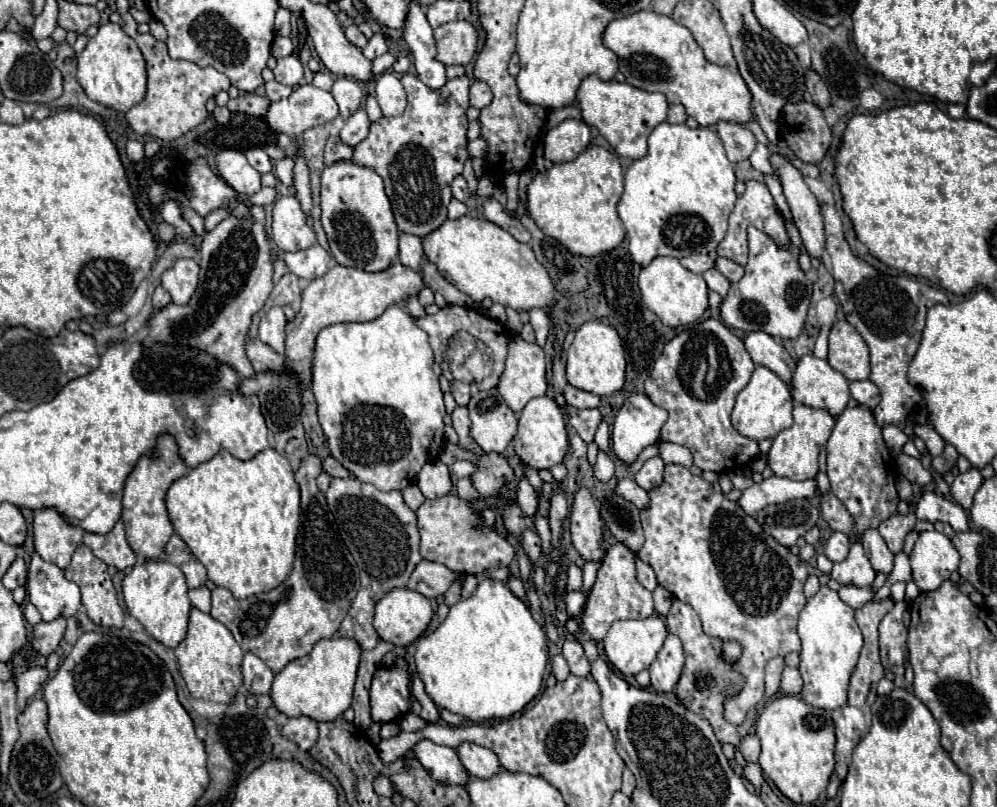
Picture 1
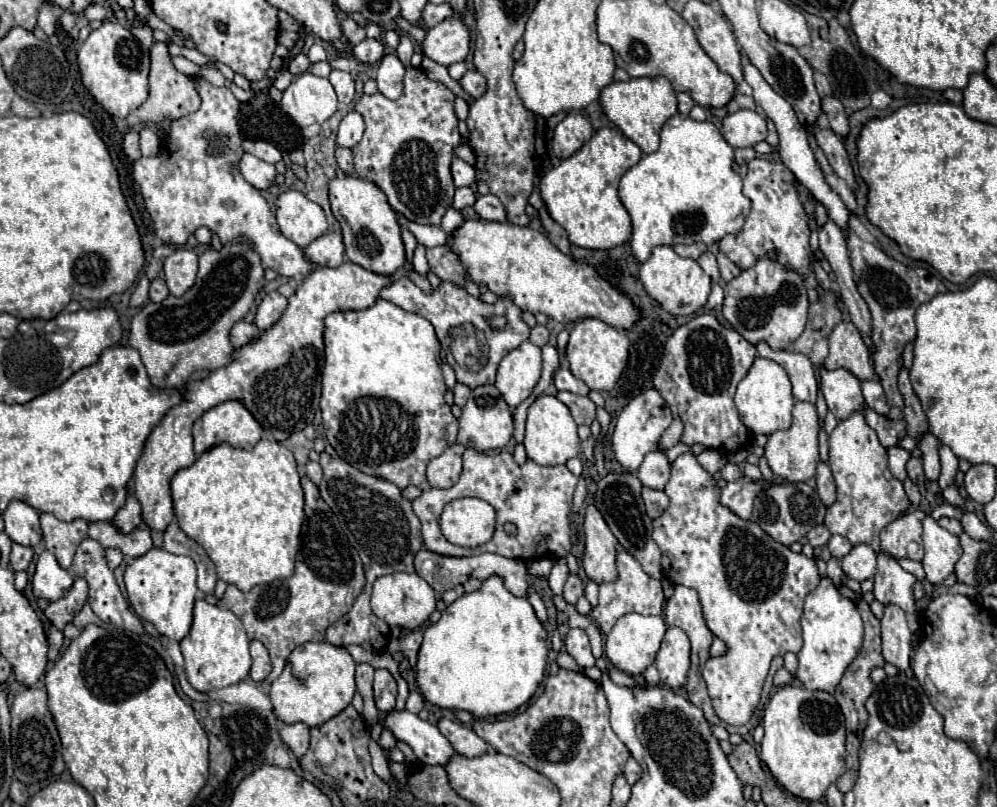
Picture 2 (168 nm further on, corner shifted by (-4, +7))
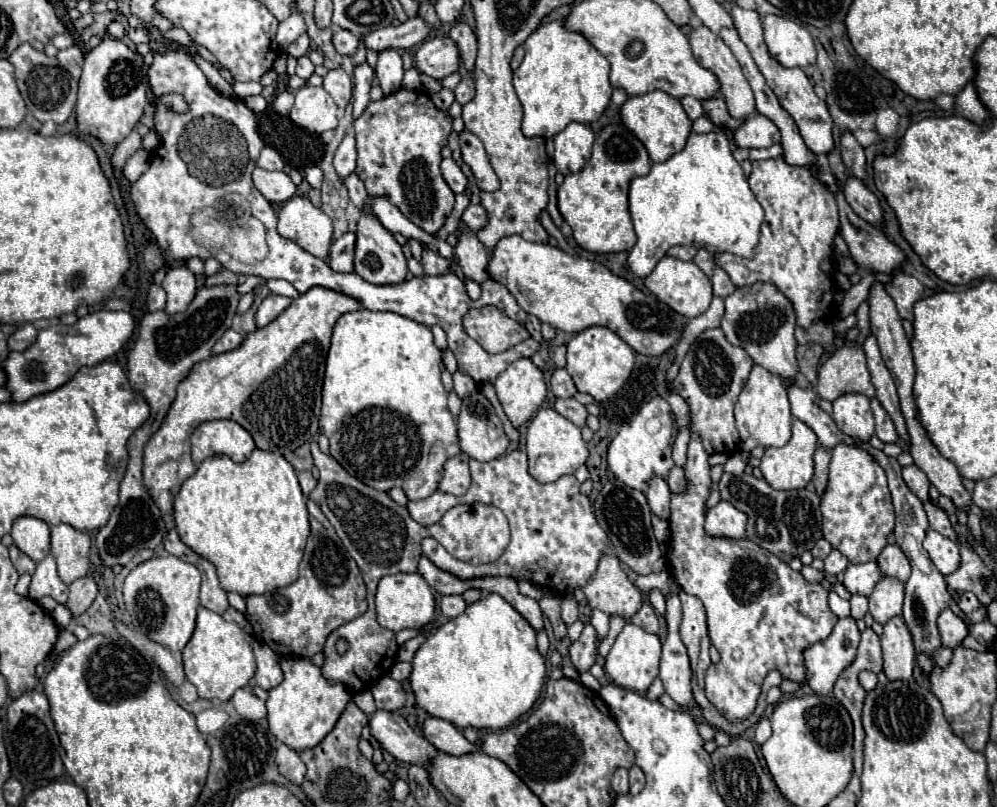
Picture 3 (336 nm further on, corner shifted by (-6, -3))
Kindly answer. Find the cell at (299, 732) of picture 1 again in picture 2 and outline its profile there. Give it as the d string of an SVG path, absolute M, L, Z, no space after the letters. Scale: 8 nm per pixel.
M303 723L283 725L279 735L281 735L283 743L293 751L293 755L297 759L301 759L305 755L305 751L309 749L309 727L305 727Z

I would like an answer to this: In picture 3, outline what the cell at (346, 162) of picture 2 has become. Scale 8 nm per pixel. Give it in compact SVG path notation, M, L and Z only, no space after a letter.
M351 173L349 177L345 177L343 179L343 185L347 187L347 191L349 191L349 199L359 207L359 209L365 209L367 207L367 191L365 191L365 185L361 183L361 179L355 175L355 173Z

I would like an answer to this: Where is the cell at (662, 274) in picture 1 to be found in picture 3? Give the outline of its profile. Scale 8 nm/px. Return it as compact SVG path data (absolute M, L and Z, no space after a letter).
M665 255L657 267L645 277L645 287L663 303L667 303L673 311L677 311L683 317L699 317L701 313L707 311L709 303L711 303L711 279L695 265L695 263L687 263L681 259L673 259L669 255Z

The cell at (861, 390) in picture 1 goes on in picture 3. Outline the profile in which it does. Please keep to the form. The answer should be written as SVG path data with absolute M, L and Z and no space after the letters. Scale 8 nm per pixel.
M877 397L871 399L871 411L873 411L873 417L875 417L875 435L883 443L897 443L899 435L895 431L895 425L893 425L889 413L883 409L883 405L879 403Z

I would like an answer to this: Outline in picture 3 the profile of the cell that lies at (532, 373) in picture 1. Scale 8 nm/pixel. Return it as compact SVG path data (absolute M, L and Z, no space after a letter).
M517 359L497 377L495 391L509 421L521 427L533 417L547 395L545 375L531 359Z

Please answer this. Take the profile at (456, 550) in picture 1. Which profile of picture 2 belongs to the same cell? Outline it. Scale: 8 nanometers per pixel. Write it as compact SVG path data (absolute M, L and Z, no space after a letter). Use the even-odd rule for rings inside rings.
M465 449L463 453L465 467L459 477L459 481L451 489L423 489L423 493L413 499L413 511L421 521L421 533L423 543L429 551L449 557L467 557L467 555L479 555L479 553L497 553L501 557L509 559L541 559L551 555L553 559L565 557L567 553L573 553L577 559L583 557L583 543L579 543L579 531L573 529L571 521L571 509L573 509L573 491L577 485L577 477L565 467L541 467L527 459L523 465L517 465L513 455L509 451L501 451L497 455L485 455L475 449ZM459 497L479 497L489 501L499 519L497 519L497 531L493 539L481 547L465 549L459 545L451 545L439 529L439 515L443 507ZM511 521L517 527L515 535L505 533L503 525ZM577 535L577 543L571 541L571 537Z

